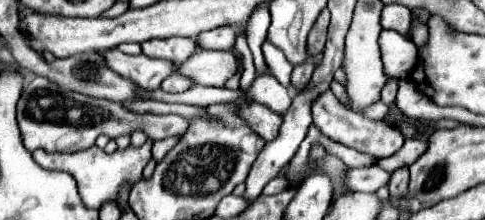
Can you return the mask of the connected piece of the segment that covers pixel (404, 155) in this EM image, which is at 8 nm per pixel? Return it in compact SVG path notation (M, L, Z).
M417 138L405 140L405 144L401 146L401 150L397 150L397 152L395 152L393 156L389 156L389 158L377 160L377 166L383 168L383 170L387 170L387 172L397 170L399 166L405 166L405 164L409 166L409 164L413 164L425 150L427 150L427 142L425 142L425 140L417 140Z

